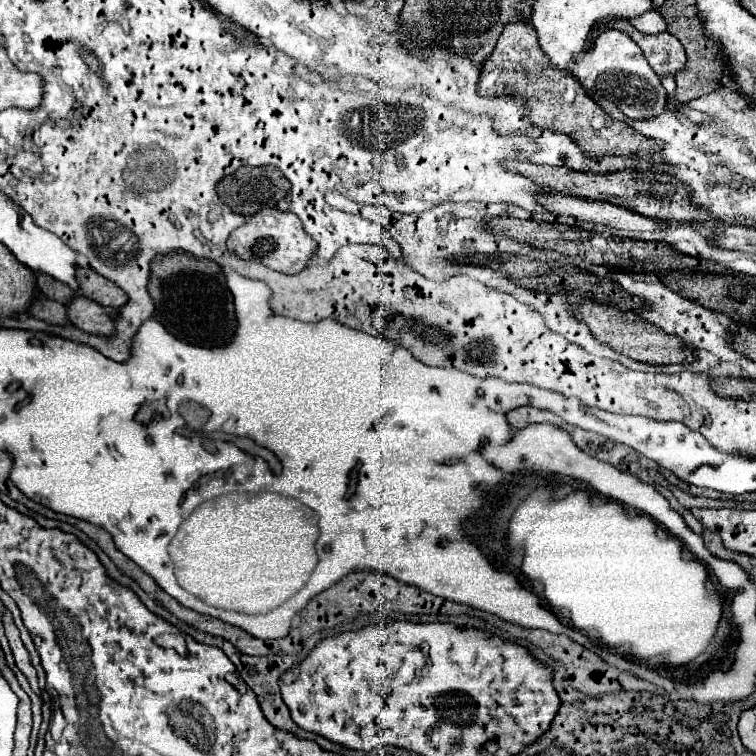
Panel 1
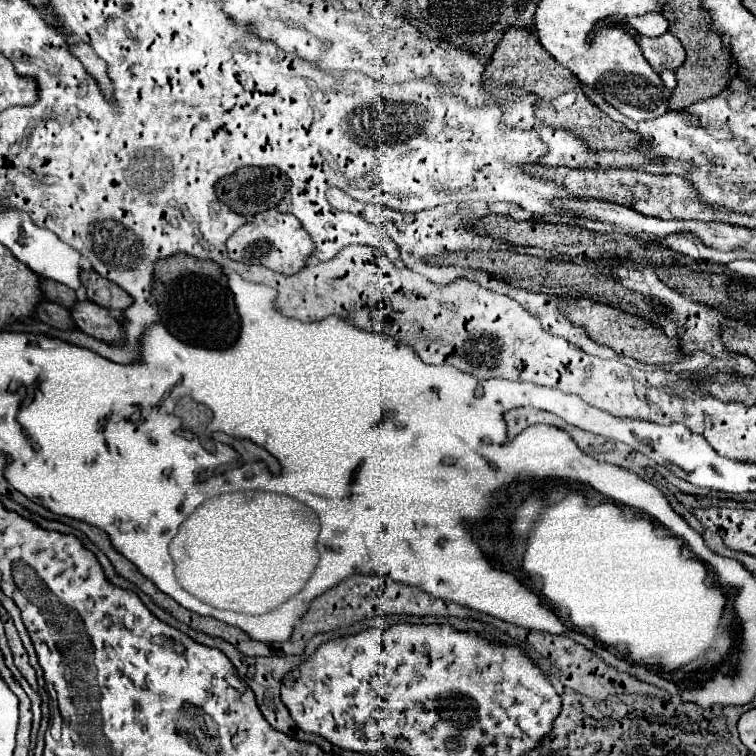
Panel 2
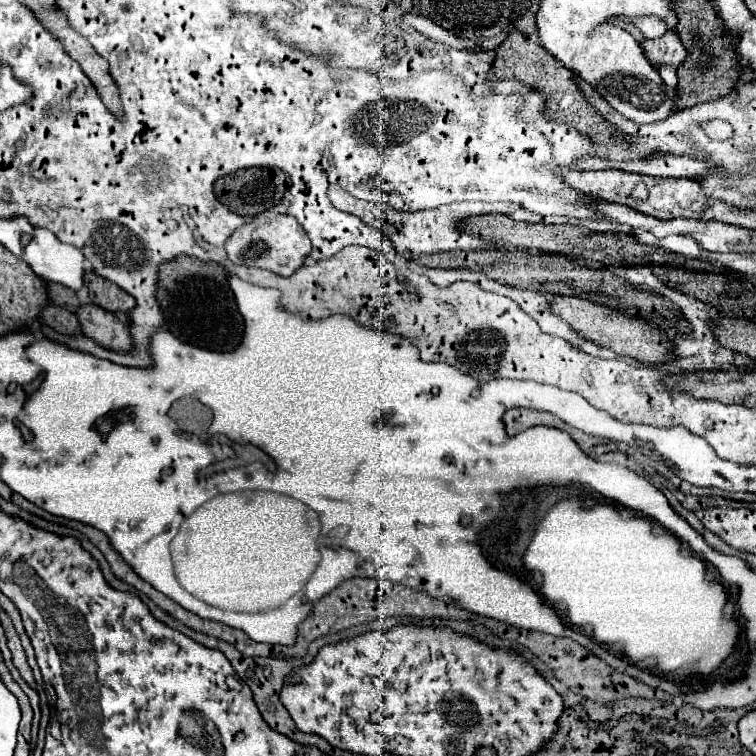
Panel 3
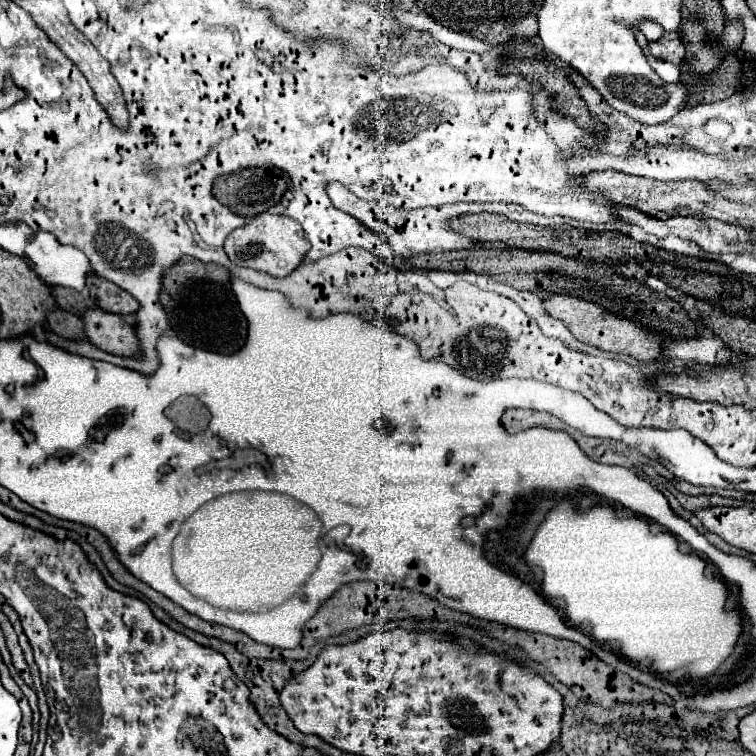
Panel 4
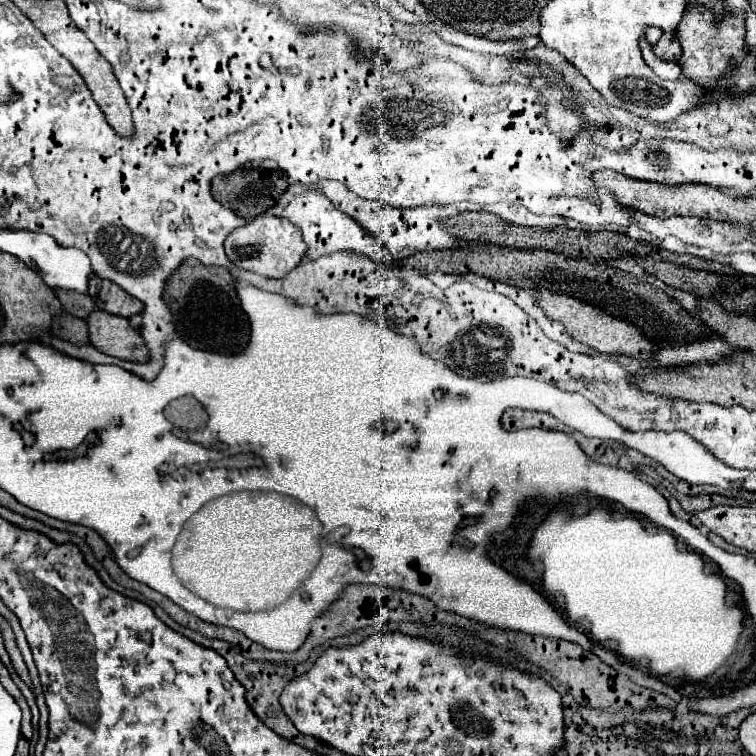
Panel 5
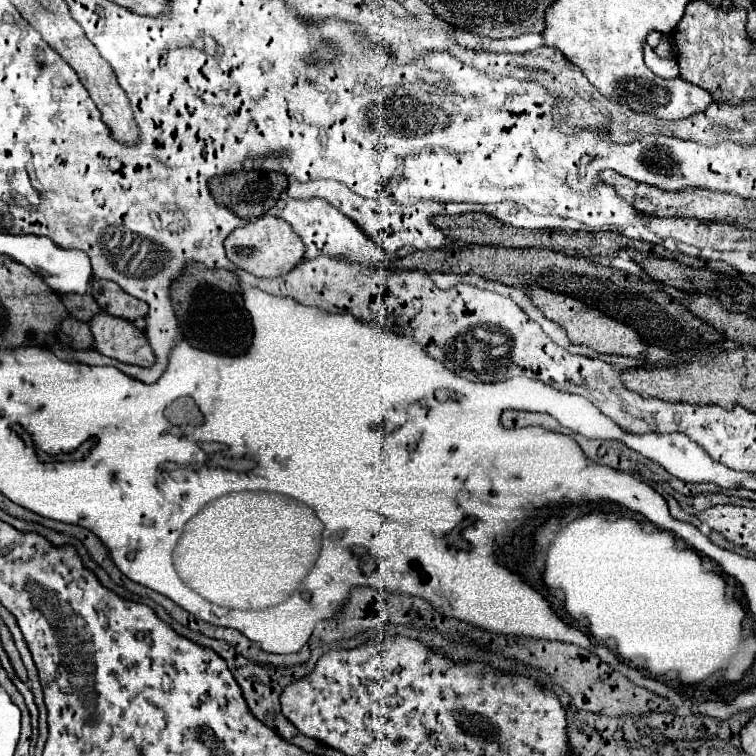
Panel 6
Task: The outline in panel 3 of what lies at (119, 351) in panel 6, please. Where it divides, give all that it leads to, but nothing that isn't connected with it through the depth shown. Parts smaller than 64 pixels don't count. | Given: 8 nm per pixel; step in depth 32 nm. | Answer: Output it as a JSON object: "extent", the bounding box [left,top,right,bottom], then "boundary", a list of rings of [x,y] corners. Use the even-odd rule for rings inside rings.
{"extent":[76,304,130,350],"boundary":[[[84,304],[80,312],[76,314],[80,328],[86,336],[102,344],[104,348],[112,350],[126,350],[130,348],[130,332],[128,324],[122,320],[120,314],[106,312],[104,308],[98,308],[94,304]]]}

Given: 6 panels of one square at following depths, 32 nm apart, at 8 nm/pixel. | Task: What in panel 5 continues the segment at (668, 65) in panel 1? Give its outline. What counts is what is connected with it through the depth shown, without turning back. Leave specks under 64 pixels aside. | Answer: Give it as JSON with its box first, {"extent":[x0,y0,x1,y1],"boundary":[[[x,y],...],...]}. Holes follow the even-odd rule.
{"extent":[652,32,682,62],"boundary":[[[664,32],[662,38],[652,46],[652,52],[662,58],[662,60],[670,60],[670,62],[678,62],[682,56],[682,46],[678,44],[678,38],[672,32]]]}

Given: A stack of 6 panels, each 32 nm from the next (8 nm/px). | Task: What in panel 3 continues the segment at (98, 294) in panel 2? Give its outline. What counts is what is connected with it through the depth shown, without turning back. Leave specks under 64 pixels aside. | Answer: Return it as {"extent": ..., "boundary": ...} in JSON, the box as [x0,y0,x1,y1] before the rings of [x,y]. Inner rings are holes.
{"extent":[84,272,134,312],"boundary":[[[86,272],[84,274],[84,284],[88,288],[88,296],[92,304],[110,310],[110,312],[128,312],[134,308],[134,298],[124,292],[120,286],[112,284],[110,280],[98,276],[96,272]]]}

